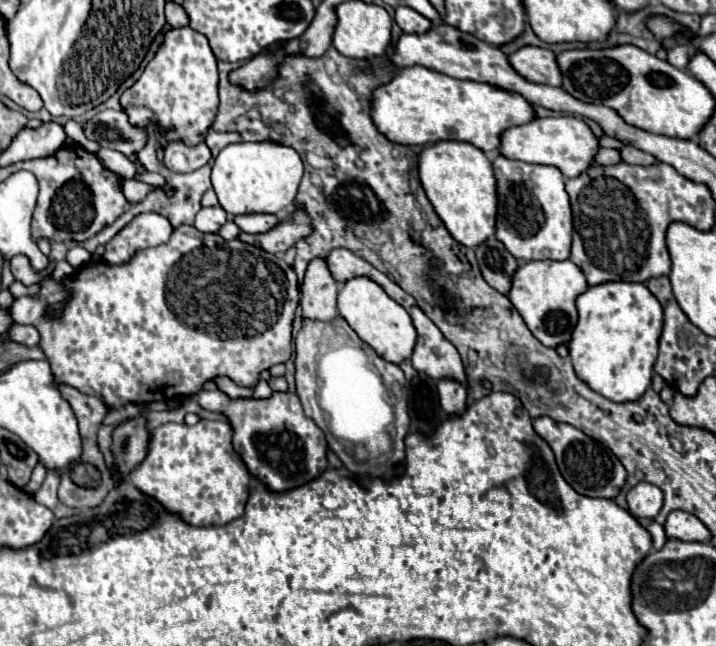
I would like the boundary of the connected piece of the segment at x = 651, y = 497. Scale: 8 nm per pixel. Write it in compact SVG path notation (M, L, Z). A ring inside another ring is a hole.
M638 482L638 486L628 492L626 502L632 516L654 518L662 508L662 490L650 482Z

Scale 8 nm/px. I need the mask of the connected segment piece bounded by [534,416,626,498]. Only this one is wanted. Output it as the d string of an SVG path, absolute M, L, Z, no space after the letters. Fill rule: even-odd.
M548 416L536 418L534 430L550 444L552 452L556 454L556 464L560 468L560 474L578 494L590 496L590 498L616 498L618 490L626 482L626 470L606 446L592 440L578 428L564 422L554 422Z

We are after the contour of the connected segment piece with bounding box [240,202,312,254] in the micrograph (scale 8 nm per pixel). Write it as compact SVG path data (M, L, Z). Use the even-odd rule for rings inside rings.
M294 202L294 210L286 216L278 220L278 226L274 226L274 230L268 230L266 234L240 234L240 240L254 244L270 254L280 254L286 252L290 246L294 246L300 238L310 236L312 226L310 226L310 218L306 214L306 208L298 202Z

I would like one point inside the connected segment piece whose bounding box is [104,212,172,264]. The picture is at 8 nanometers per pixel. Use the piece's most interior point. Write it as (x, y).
(148, 229)

